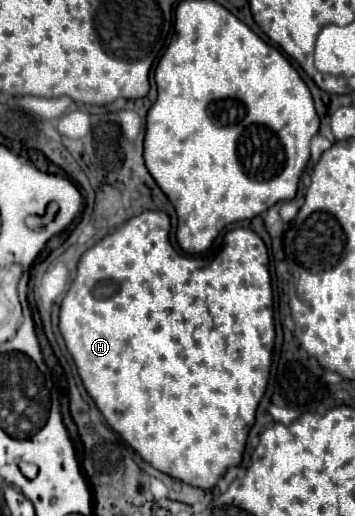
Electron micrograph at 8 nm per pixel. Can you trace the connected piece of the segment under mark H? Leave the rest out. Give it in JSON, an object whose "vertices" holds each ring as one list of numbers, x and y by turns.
{"vertices":[[143,211,141,215,129,219,121,225,113,235,103,237,91,249,87,249,77,265,77,277,71,283,59,313,59,329,65,339,65,345,75,361,79,363,79,377,107,419,107,423,155,469,167,473,187,485,199,489,213,489,217,481,227,473,229,467,235,467,243,459,245,441,249,435,249,427,255,423,255,411,259,401,265,395,265,387,269,381,271,369,271,351,275,341,275,323,273,323,273,289,269,275,269,253,263,239,251,229,231,229,225,233,223,249,213,257,213,261,203,267,197,265,197,259,181,255,169,243,171,221,165,211]]}

